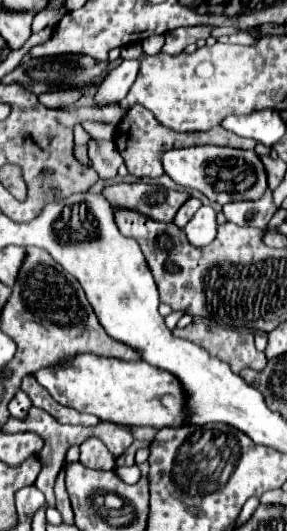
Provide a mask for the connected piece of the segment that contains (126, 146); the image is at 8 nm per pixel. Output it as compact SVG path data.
M134 106L128 110L128 114L124 116L122 124L116 128L116 136L114 136L114 144L118 148L118 152L122 154L128 172L136 178L158 178L164 174L164 168L160 166L160 156L172 148L190 148L190 146L200 146L200 144L214 144L214 146L232 146L232 148L244 148L250 150L256 146L254 140L248 138L240 138L230 130L224 130L222 126L212 128L210 132L174 132L170 128L166 128L164 124L160 124L154 114L142 106Z

